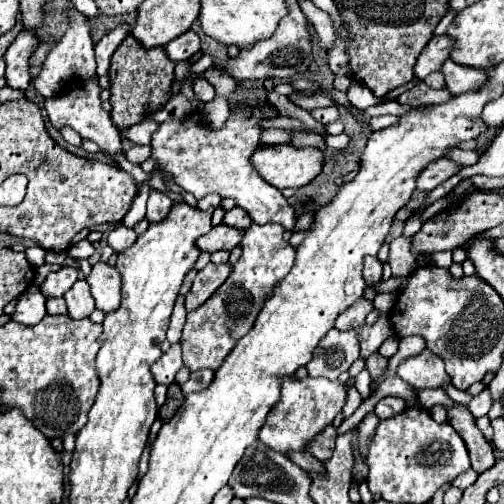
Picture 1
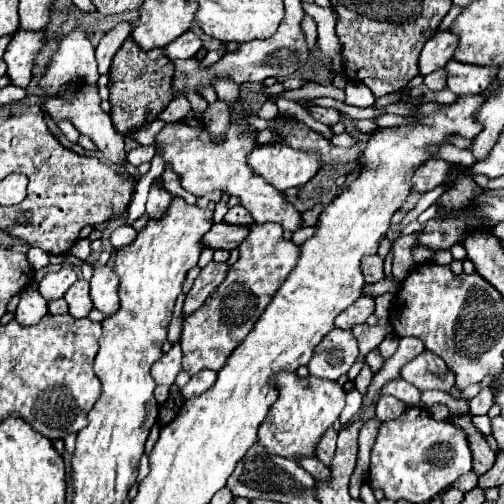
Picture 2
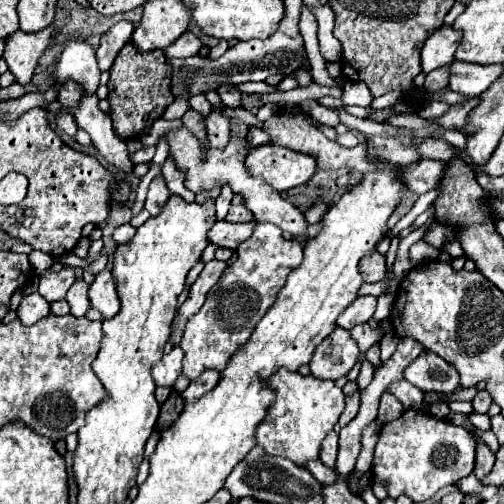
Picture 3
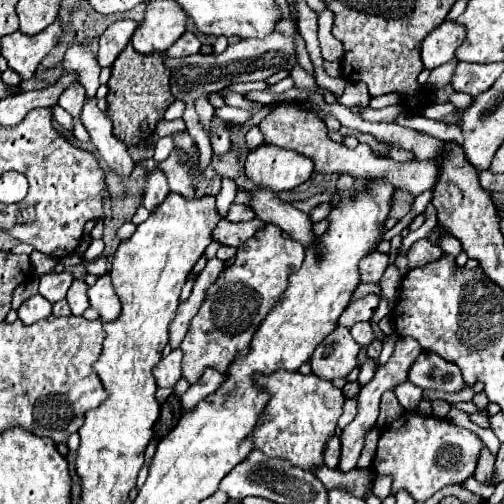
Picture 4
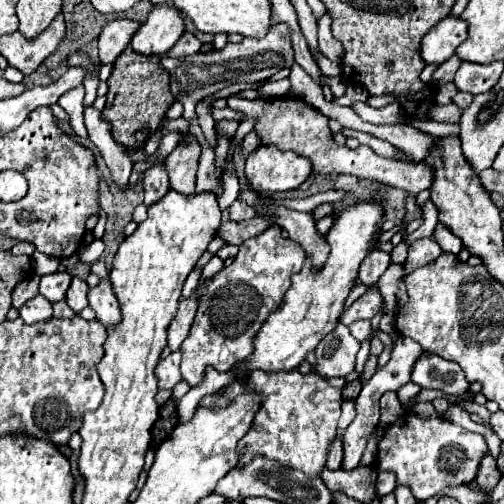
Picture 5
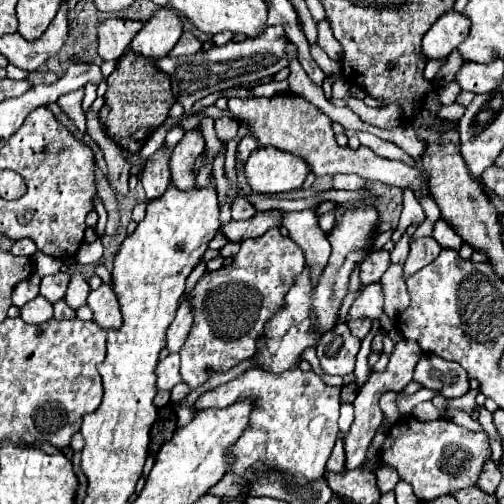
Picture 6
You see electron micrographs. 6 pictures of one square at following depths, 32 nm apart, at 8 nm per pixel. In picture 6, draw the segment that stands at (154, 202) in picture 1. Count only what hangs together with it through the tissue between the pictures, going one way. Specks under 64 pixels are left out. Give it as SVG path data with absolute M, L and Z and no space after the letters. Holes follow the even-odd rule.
M160 148L156 154L152 154L146 160L146 168L140 176L140 182L146 190L146 202L160 198L168 184L170 184L170 168L168 168L168 160L170 160L170 150Z

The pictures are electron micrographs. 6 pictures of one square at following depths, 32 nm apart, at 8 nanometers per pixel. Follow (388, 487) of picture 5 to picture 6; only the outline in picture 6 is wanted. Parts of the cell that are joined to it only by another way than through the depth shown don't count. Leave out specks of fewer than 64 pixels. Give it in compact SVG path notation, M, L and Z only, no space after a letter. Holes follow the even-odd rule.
M381 466L380 468L378 468L378 470L376 471L376 478L377 486L381 494L394 490L395 486L400 481L396 470L387 466Z

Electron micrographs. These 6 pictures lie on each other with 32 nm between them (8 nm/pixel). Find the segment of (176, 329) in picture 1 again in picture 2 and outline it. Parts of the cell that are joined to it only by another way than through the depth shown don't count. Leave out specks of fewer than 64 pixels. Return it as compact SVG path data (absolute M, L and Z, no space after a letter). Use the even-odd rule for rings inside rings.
M179 295L173 310L173 317L168 327L168 336L167 339L171 343L176 343L179 341L182 333L182 326L184 322L183 316L183 304L185 301L186 295Z

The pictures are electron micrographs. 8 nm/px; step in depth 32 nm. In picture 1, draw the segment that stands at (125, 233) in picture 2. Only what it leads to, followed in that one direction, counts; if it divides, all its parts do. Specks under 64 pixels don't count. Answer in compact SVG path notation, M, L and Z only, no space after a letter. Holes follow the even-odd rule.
M118 226L116 230L112 230L106 238L106 242L116 250L116 252L124 252L128 250L128 246L132 246L136 242L136 232L132 228L126 228L126 226Z

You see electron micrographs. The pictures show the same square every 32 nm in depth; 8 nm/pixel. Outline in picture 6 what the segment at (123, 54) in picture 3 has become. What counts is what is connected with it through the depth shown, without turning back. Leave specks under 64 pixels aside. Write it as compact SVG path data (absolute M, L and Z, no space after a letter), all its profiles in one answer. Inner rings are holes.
M128 50L120 56L114 72L108 76L106 104L100 110L100 120L108 126L108 136L128 152L138 152L142 144L162 126L168 118L170 106L176 102L170 90L170 78L164 72L158 72L154 58L144 58Z

